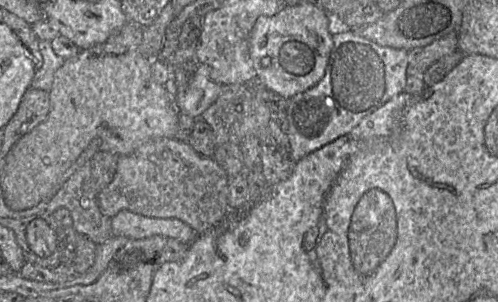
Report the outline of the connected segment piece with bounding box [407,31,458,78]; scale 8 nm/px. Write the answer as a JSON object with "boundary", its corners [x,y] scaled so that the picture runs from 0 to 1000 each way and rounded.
{"boundary":[[[906,103],[886,126],[869,136],[867,142],[821,166],[819,172],[819,219],[817,252],[835,252],[847,258],[851,238],[876,202],[888,189],[902,182],[920,162],[920,119],[918,103]]]}

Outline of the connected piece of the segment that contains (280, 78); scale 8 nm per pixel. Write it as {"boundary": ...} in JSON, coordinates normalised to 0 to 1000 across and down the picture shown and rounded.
{"boundary":[[[641,13],[570,17],[548,53],[520,53],[500,119],[500,179],[516,258],[574,328],[633,285],[653,245],[669,162],[661,76]]]}

